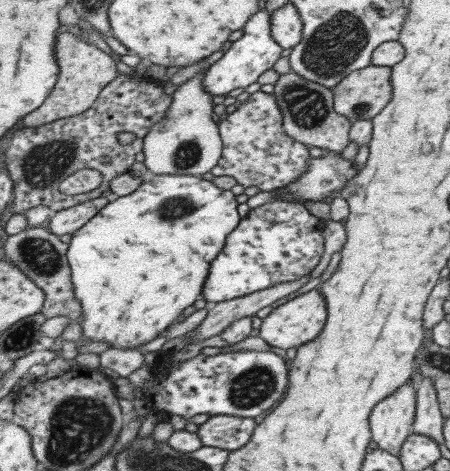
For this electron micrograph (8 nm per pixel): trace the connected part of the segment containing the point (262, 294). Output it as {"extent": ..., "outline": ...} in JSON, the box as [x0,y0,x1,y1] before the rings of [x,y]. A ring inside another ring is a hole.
{"extent":[193,273,310,341],"outline":[[[307,273],[298,279],[285,281],[248,295],[210,304],[206,310],[205,319],[202,319],[200,325],[194,329],[193,337],[197,341],[210,339],[214,335],[220,335],[222,330],[226,326],[230,326],[234,321],[242,319],[242,317],[255,316],[258,309],[262,309],[262,307],[270,305],[276,299],[280,299],[302,287],[310,280],[309,274]]]}

